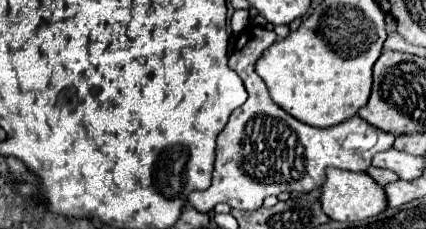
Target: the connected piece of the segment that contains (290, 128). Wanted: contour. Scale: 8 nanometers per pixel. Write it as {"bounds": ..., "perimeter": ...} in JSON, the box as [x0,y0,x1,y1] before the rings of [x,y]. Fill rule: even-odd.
{"bounds":[188,24,394,212],"perimeter":[[[248,24],[234,46],[234,52],[228,60],[228,66],[242,78],[248,100],[230,114],[224,130],[218,136],[216,144],[216,162],[214,162],[214,172],[212,172],[212,184],[206,190],[194,190],[188,194],[188,204],[192,204],[200,212],[210,212],[218,202],[226,202],[232,208],[238,210],[258,210],[262,206],[262,200],[270,194],[278,196],[280,192],[312,192],[314,188],[320,188],[326,182],[326,168],[340,168],[340,170],[350,170],[350,172],[366,172],[372,164],[374,154],[384,152],[386,148],[392,148],[394,136],[388,132],[382,132],[368,122],[364,122],[360,116],[354,116],[338,126],[332,128],[314,128],[308,124],[298,122],[290,114],[286,114],[280,106],[274,104],[270,98],[270,92],[264,84],[264,80],[256,74],[254,66],[262,58],[262,54],[276,42],[276,34],[264,30],[262,26]]]}

